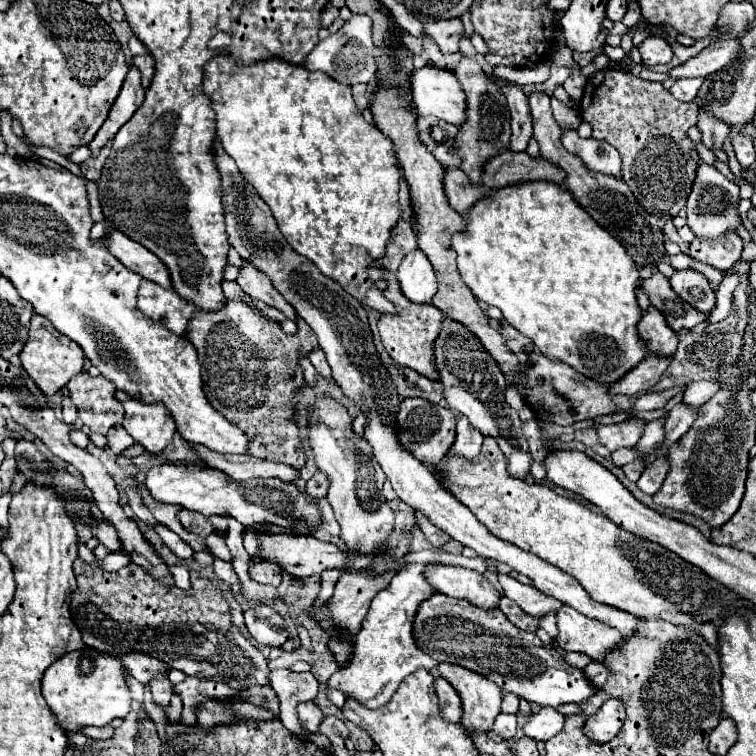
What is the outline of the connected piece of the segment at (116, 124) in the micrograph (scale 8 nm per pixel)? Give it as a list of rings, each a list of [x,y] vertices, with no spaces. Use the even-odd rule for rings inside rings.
[[[130,69],[128,77],[124,81],[124,87],[120,91],[120,97],[116,99],[112,113],[108,115],[108,121],[104,121],[104,125],[100,127],[100,131],[96,133],[94,141],[90,143],[90,151],[92,157],[98,157],[100,149],[112,141],[116,137],[116,133],[120,131],[120,127],[132,119],[132,115],[138,111],[138,107],[144,103],[144,87],[140,85],[140,71]]]

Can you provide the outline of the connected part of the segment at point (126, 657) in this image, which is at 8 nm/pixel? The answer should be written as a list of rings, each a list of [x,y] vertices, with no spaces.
[[[130,651],[130,653],[118,653],[118,657],[120,657],[124,669],[128,669],[130,675],[132,675],[136,681],[144,683],[144,685],[148,685],[148,681],[150,681],[154,675],[158,675],[158,673],[168,673],[168,665],[166,665],[166,663],[162,663],[160,659],[154,659],[154,657],[146,655],[146,653]]]

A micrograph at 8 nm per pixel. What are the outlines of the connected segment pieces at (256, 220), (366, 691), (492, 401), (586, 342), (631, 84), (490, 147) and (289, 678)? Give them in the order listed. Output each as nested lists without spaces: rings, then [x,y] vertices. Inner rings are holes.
[[[216,141],[216,163],[222,175],[222,205],[224,205],[224,221],[226,221],[226,233],[230,239],[230,245],[238,251],[238,255],[252,263],[256,269],[268,275],[272,285],[280,291],[280,295],[292,303],[296,313],[312,327],[312,331],[318,337],[320,349],[324,351],[328,365],[332,369],[332,377],[340,385],[342,393],[352,399],[360,411],[366,415],[366,429],[364,437],[372,445],[374,459],[384,469],[386,479],[392,483],[396,495],[410,505],[412,509],[424,513],[432,525],[448,533],[452,539],[460,541],[464,547],[474,549],[480,557],[500,561],[510,565],[514,571],[530,577],[534,585],[544,593],[550,595],[564,605],[570,605],[572,609],[584,613],[586,617],[604,621],[616,629],[620,629],[622,637],[628,637],[628,633],[634,633],[636,625],[640,623],[638,617],[632,617],[630,613],[622,613],[620,609],[612,609],[610,605],[600,605],[580,589],[578,581],[568,577],[568,573],[560,573],[554,565],[548,565],[548,561],[536,557],[534,553],[516,549],[516,545],[500,541],[498,537],[492,537],[488,529],[484,529],[476,517],[470,513],[468,507],[464,507],[456,497],[452,497],[430,473],[426,465],[420,465],[416,457],[404,449],[396,435],[396,419],[400,411],[400,397],[396,391],[396,383],[392,381],[388,369],[378,359],[374,337],[368,327],[368,313],[362,307],[360,301],[356,301],[352,295],[348,295],[336,281],[330,281],[322,273],[318,273],[316,265],[312,265],[306,257],[296,255],[296,251],[288,245],[288,241],[282,237],[270,207],[260,199],[256,189],[240,175],[236,163],[228,153],[222,149],[220,141]]]
[[[410,563],[402,567],[390,581],[386,589],[382,589],[370,603],[368,615],[362,621],[362,629],[358,631],[358,637],[354,641],[354,657],[344,669],[338,669],[328,685],[334,689],[340,689],[342,693],[348,693],[356,697],[366,707],[380,707],[388,703],[392,693],[398,689],[400,681],[414,673],[418,667],[438,667],[438,663],[428,657],[412,637],[412,623],[418,613],[420,603],[424,603],[428,597],[432,597],[434,587],[426,581],[426,569],[424,565]]]
[[[444,319],[440,337],[436,339],[434,355],[436,367],[440,371],[440,383],[444,385],[444,399],[448,401],[450,409],[466,415],[484,437],[496,439],[500,451],[508,461],[508,471],[520,479],[526,479],[532,465],[532,455],[528,451],[528,441],[524,437],[518,413],[512,411],[504,401],[508,383],[496,367],[496,361],[488,357],[488,351],[480,345],[480,341],[476,341],[476,337],[472,337],[468,329],[464,329],[464,325],[452,319]]]
[[[536,181],[532,185],[514,185],[512,189],[500,189],[500,193],[494,193],[494,195],[478,201],[470,209],[466,233],[456,233],[452,239],[452,247],[458,253],[460,275],[462,275],[464,283],[472,289],[472,293],[480,301],[498,307],[504,315],[504,321],[508,321],[508,325],[512,325],[522,335],[530,337],[534,341],[534,345],[546,357],[562,361],[562,363],[574,367],[576,371],[580,371],[582,375],[586,375],[588,379],[594,379],[602,385],[612,385],[612,383],[620,381],[630,369],[634,369],[646,357],[646,353],[648,353],[646,341],[642,341],[642,337],[638,335],[638,329],[636,329],[636,325],[642,317],[642,309],[638,307],[638,299],[636,299],[636,289],[640,287],[638,267],[632,261],[632,257],[626,253],[626,249],[608,231],[600,229],[600,225],[596,225],[596,221],[592,221],[592,217],[588,217],[588,213],[584,213],[584,209],[580,209],[580,205],[576,205],[576,201],[572,201],[572,197],[568,197],[568,191],[564,191],[562,187],[544,185],[544,181]]]
[[[602,69],[588,77],[584,87],[584,95],[580,101],[580,115],[584,121],[592,125],[592,137],[600,141],[608,141],[614,145],[622,157],[622,179],[632,189],[634,197],[644,205],[644,209],[656,217],[676,217],[680,209],[686,205],[696,167],[698,153],[694,143],[688,139],[688,127],[696,125],[698,105],[676,101],[670,91],[666,91],[660,83],[650,83],[634,77],[630,71],[620,69]]]
[[[464,57],[456,67],[454,67],[454,75],[458,77],[460,85],[466,91],[466,99],[468,99],[468,121],[466,125],[460,127],[458,135],[456,135],[456,153],[464,159],[462,161],[462,171],[474,181],[480,183],[482,177],[482,167],[484,161],[492,155],[498,155],[502,151],[508,151],[508,141],[510,141],[510,113],[508,113],[508,103],[504,93],[500,91],[500,87],[484,73],[482,65],[478,65],[476,59],[468,59]]]
[[[274,669],[270,673],[270,683],[280,697],[280,721],[296,737],[306,737],[308,731],[302,727],[296,705],[302,701],[314,701],[318,693],[318,681],[312,673],[292,673],[288,669]]]

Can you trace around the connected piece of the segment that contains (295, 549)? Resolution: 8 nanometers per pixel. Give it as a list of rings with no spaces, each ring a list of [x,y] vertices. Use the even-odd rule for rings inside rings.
[[[246,529],[242,533],[244,537],[244,549],[248,551],[250,557],[260,555],[260,559],[276,563],[282,571],[290,573],[292,577],[308,577],[308,575],[320,575],[326,569],[342,569],[346,565],[348,557],[354,557],[352,553],[342,553],[336,545],[318,541],[314,537],[304,537],[304,535],[286,535],[286,533],[264,533],[260,529],[252,531]]]

